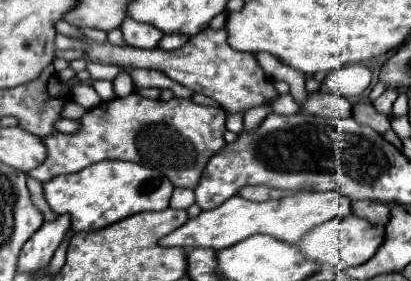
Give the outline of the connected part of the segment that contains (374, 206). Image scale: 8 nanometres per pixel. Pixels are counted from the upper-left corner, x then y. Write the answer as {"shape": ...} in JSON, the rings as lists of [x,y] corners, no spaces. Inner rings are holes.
{"shape":[[[362,200],[362,202],[354,202],[352,206],[354,206],[356,216],[372,220],[376,226],[386,226],[388,220],[390,220],[390,212],[388,212],[388,208],[384,204]]]}

